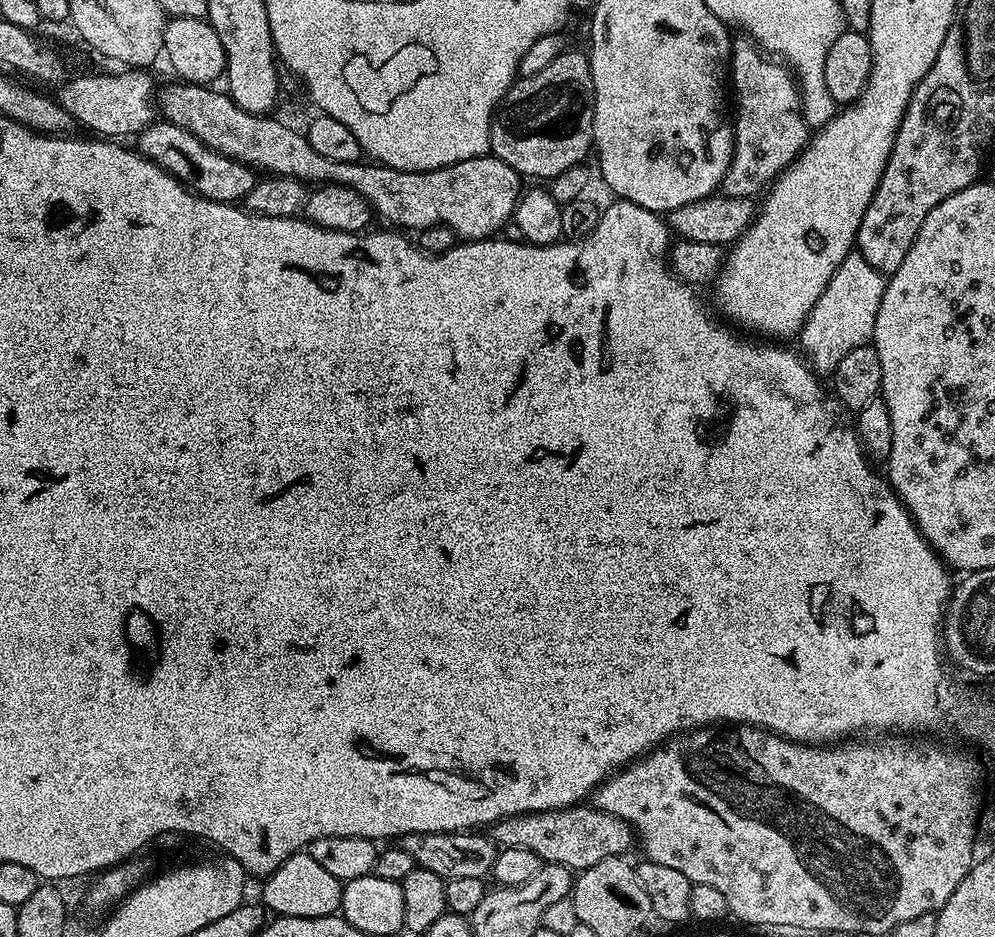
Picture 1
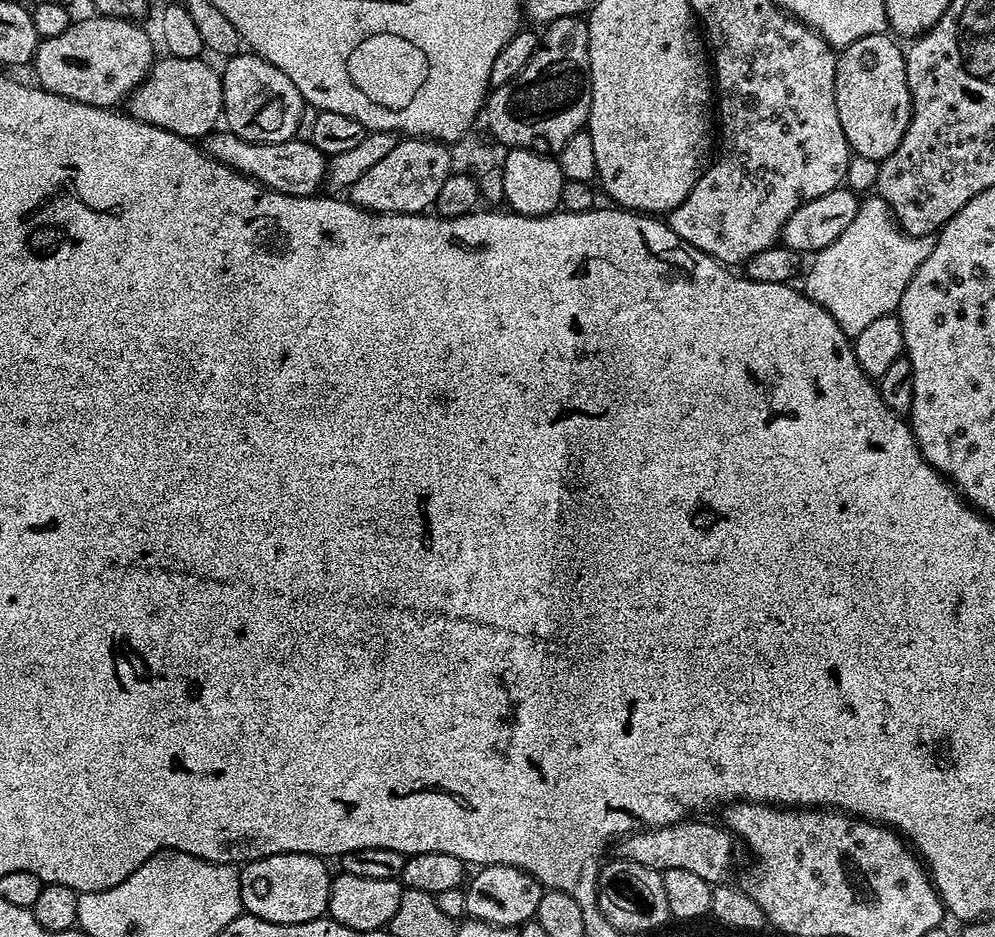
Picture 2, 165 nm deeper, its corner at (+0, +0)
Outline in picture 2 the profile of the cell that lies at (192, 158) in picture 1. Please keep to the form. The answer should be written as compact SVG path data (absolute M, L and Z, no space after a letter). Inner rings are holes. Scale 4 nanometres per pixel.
M213 130L203 137L202 148L219 164L233 168L271 191L287 196L314 196L321 191L325 183L324 175L328 169L328 162L311 142L300 139L283 140L277 144L255 144L246 142L227 130Z

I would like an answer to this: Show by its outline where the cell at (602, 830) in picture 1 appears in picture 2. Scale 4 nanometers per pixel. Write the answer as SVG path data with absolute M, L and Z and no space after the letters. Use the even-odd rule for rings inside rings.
M692 823L667 824L661 828L631 832L619 841L619 859L638 862L638 866L650 866L659 872L686 870L689 874L698 874L698 878L713 886L725 883L732 868L732 834L712 824Z

